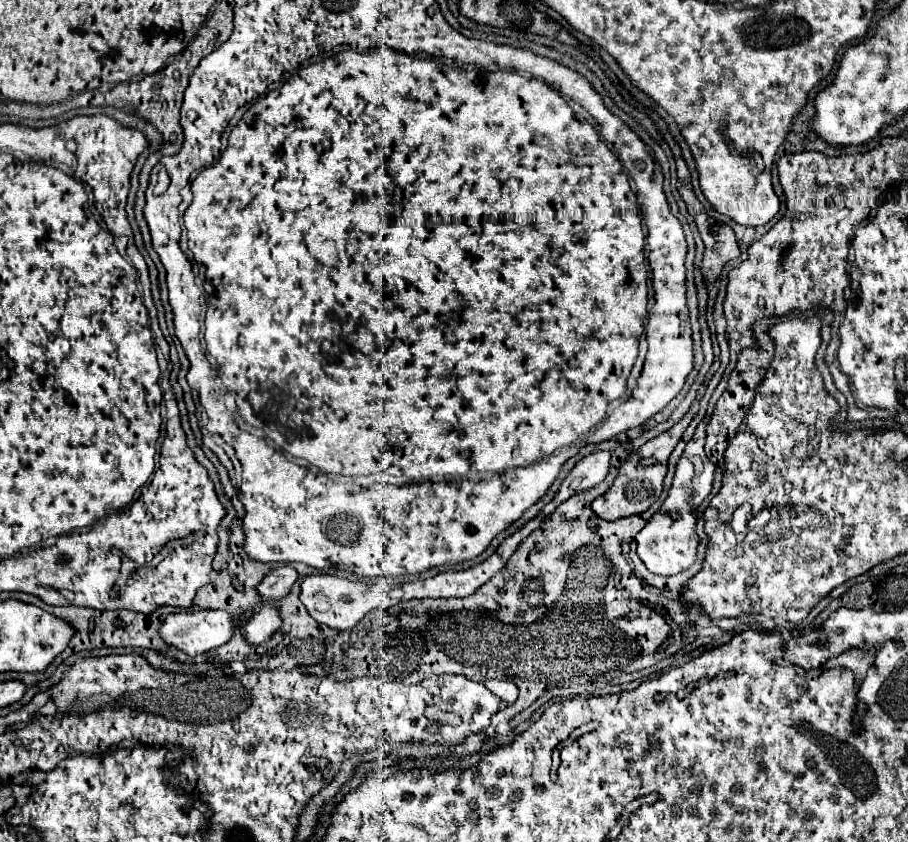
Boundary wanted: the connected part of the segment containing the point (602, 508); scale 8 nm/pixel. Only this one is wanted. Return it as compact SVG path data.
M674 425L672 429L668 429L668 431L664 431L660 437L650 439L648 443L644 443L638 451L634 451L634 453L622 463L620 473L618 473L618 477L614 479L612 487L610 487L604 495L600 495L598 499L592 501L592 511L594 511L600 519L616 521L616 519L622 519L622 517L630 517L630 515L644 513L644 511L660 497L660 493L662 493L662 481L664 481L666 469L668 469L668 457L670 457L670 453L672 453L672 449L676 447L676 443L682 439L682 435L674 435L674 429L676 429L676 425Z

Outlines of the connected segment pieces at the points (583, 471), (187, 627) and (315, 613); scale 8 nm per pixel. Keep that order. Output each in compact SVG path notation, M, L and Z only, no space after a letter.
M594 451L594 453L586 455L584 459L580 459L576 463L576 467L562 481L562 485L558 487L552 501L562 503L564 499L572 497L574 493L586 491L586 489L602 483L604 477L608 475L608 469L610 469L610 451Z
M194 611L194 613L176 613L176 615L168 615L168 619L164 619L162 627L160 627L160 635L164 637L166 643L178 647L180 651L188 653L190 657L198 655L198 653L206 653L210 649L216 649L224 643L228 643L234 635L234 627L242 629L254 611L242 613L242 615L228 615L226 611Z
M308 575L302 583L300 601L306 605L312 619L316 619L322 625L328 625L332 629L352 629L358 625L358 621L384 607L388 609L388 579L382 579L378 583L366 585L360 581L348 581L336 575Z

